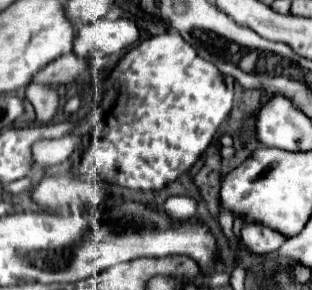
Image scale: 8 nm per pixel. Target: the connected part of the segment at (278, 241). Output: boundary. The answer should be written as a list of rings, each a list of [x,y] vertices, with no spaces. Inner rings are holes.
[[[248,222],[240,230],[240,236],[242,236],[244,246],[250,252],[254,252],[254,256],[264,256],[264,254],[276,252],[282,246],[282,242],[286,240],[282,234],[278,234],[270,228],[264,228],[260,224],[254,224],[254,222]]]

